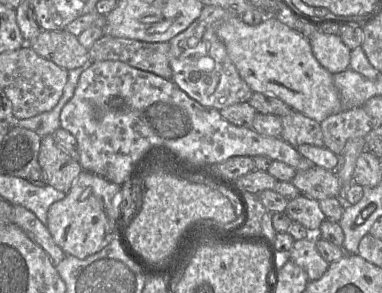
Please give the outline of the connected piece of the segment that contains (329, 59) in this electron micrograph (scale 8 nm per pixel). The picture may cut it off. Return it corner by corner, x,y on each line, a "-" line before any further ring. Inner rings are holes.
318,30
311,35
309,42
315,58
330,73
339,73
349,68
351,49
338,34
325,34

